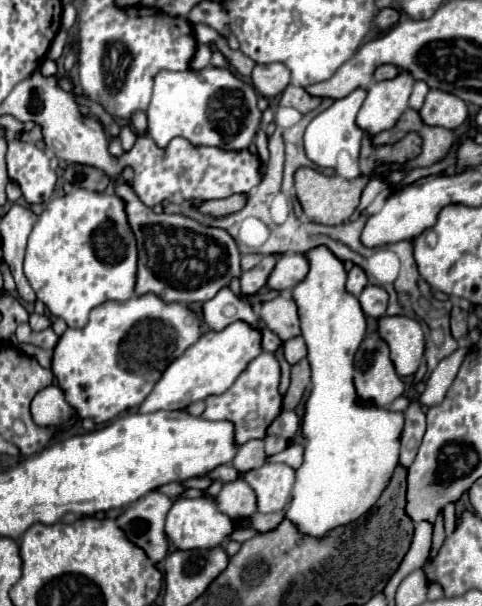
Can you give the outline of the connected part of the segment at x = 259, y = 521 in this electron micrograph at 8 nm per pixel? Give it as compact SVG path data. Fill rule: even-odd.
M255 512L251 518L253 518L253 528L257 528L259 532L269 532L271 528L275 528L275 524L279 524L279 520L285 518L285 512L275 512L267 516L263 516L261 512Z

